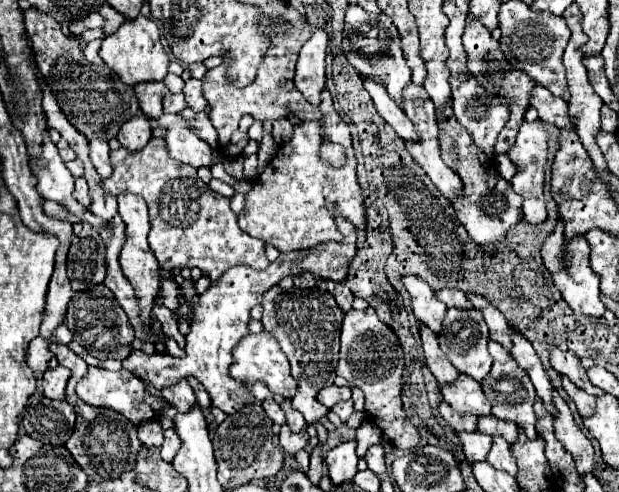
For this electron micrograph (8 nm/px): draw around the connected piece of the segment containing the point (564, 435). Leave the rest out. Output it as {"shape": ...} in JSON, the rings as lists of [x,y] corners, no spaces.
{"shape":[[[554,391],[554,407],[556,407],[556,415],[554,415],[554,433],[556,433],[556,437],[562,441],[566,451],[572,453],[574,463],[576,463],[576,471],[580,475],[592,473],[592,469],[594,469],[592,443],[580,431],[580,427],[574,423],[568,403],[556,391]]]}

